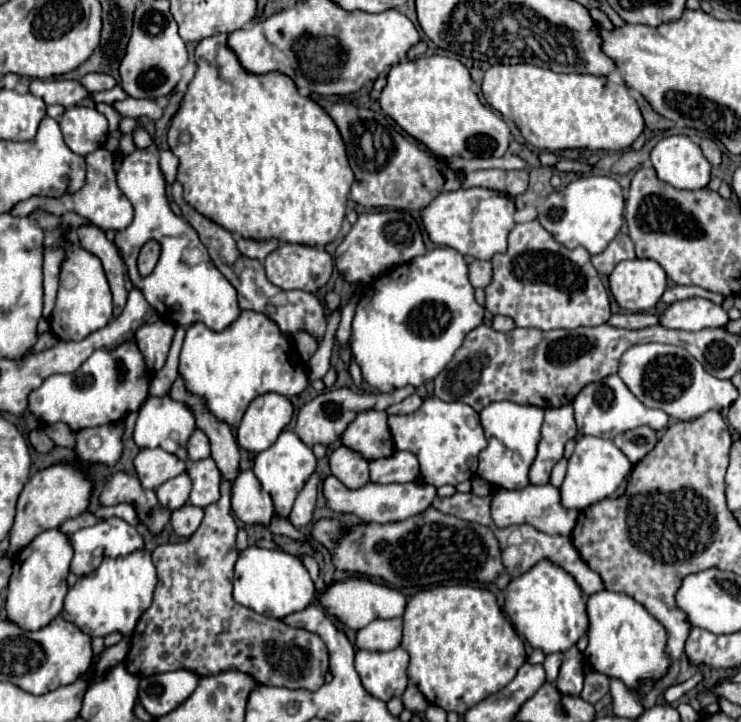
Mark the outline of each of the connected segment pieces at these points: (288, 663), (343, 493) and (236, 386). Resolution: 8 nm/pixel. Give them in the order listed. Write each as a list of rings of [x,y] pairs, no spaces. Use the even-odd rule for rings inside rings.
[[[222,479],[220,499],[204,509],[206,515],[202,519],[202,525],[190,539],[174,545],[172,543],[158,545],[152,551],[152,561],[158,571],[158,585],[154,591],[152,605],[142,613],[132,633],[130,651],[126,655],[124,665],[126,669],[130,669],[130,673],[144,677],[174,669],[190,669],[200,677],[236,669],[248,673],[260,685],[318,691],[324,685],[326,673],[330,671],[330,653],[326,643],[316,633],[288,627],[284,621],[260,615],[232,599],[234,563],[238,559],[238,549],[236,549],[238,525],[232,517],[230,487],[232,483],[228,479]]]
[[[332,475],[324,481],[324,495],[326,495],[328,507],[336,513],[352,513],[366,523],[392,523],[392,521],[404,521],[408,517],[414,517],[432,505],[436,493],[438,489],[434,485],[418,485],[418,483],[402,483],[402,485],[400,483],[390,483],[390,485],[366,483],[358,489],[348,489]]]
[[[242,311],[224,331],[212,331],[204,323],[194,323],[186,329],[180,353],[180,375],[186,381],[186,389],[206,399],[214,417],[236,429],[254,397],[268,391],[292,397],[306,389],[306,369],[302,361],[294,357],[292,349],[292,341],[282,335],[268,317]]]

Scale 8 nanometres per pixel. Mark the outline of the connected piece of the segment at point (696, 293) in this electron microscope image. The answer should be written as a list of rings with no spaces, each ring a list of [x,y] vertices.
[[[674,285],[674,287],[668,287],[662,295],[662,301],[666,305],[672,305],[674,301],[680,301],[680,299],[690,299],[690,297],[706,297],[714,303],[722,303],[722,295],[720,293],[712,293],[708,289],[702,289],[702,287],[686,287],[686,285]]]

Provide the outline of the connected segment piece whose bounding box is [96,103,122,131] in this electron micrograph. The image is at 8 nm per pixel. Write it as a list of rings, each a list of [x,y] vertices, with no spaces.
[[[98,103],[96,105],[96,109],[108,119],[108,123],[110,123],[110,131],[114,131],[114,129],[118,129],[118,123],[120,123],[120,115],[110,107],[110,105],[106,105],[106,103]]]

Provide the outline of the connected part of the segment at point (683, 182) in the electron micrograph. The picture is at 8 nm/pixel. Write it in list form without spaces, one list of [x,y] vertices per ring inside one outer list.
[[[672,135],[658,141],[652,149],[652,165],[658,173],[658,179],[676,189],[704,189],[710,181],[712,165],[702,155],[702,149],[686,135]]]

